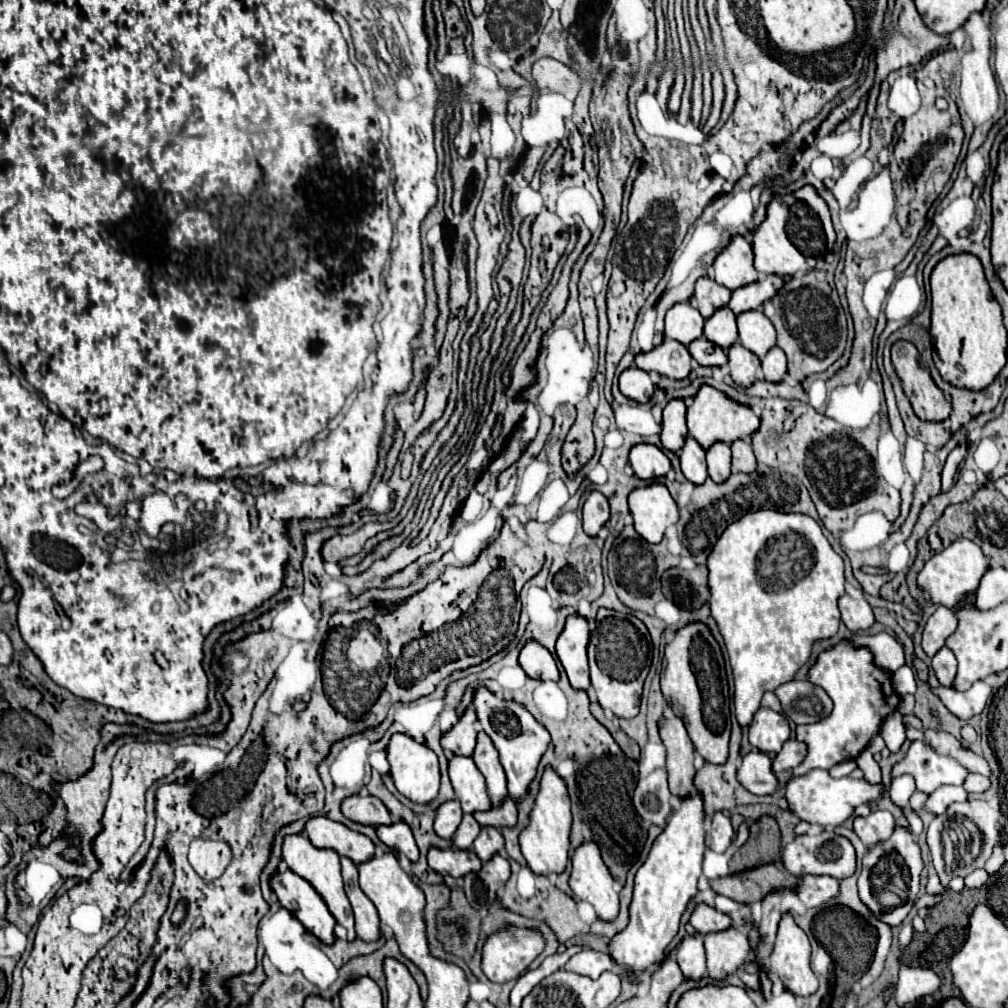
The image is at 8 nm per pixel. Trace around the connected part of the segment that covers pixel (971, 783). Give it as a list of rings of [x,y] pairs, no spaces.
[[[972,773],[972,775],[968,775],[968,779],[964,781],[964,789],[970,791],[970,793],[984,793],[984,791],[990,789],[990,779],[984,777],[984,775]]]

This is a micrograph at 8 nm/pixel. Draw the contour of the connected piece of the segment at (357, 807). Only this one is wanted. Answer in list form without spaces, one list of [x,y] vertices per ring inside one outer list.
[[[372,795],[346,797],[346,801],[342,803],[342,813],[346,819],[360,825],[370,825],[370,827],[392,825],[388,809],[382,805],[382,801],[378,801],[378,797]]]

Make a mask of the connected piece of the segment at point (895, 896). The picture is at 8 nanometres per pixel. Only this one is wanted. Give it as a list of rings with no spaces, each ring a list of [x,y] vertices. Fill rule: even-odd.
[[[896,827],[896,831],[892,833],[888,841],[878,843],[870,853],[864,855],[862,871],[858,877],[858,895],[862,903],[874,913],[874,917],[878,917],[882,923],[890,927],[898,927],[906,919],[910,909],[914,907],[914,901],[920,889],[920,873],[922,873],[920,847],[916,845],[908,829]],[[894,877],[900,877],[900,879],[894,879]]]

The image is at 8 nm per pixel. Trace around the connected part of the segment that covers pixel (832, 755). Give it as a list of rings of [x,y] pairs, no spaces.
[[[840,641],[834,649],[820,653],[808,677],[830,695],[834,711],[820,723],[796,727],[796,737],[808,745],[808,755],[802,765],[794,769],[794,775],[806,775],[812,769],[832,769],[840,761],[854,759],[880,731],[882,721],[898,707],[900,697],[892,689],[890,673],[878,669],[872,659],[874,655],[866,647],[854,649],[852,643],[846,641]]]

